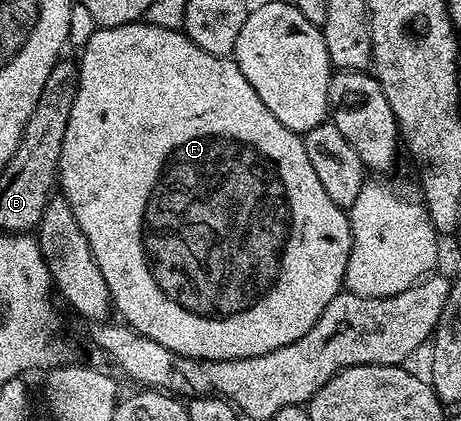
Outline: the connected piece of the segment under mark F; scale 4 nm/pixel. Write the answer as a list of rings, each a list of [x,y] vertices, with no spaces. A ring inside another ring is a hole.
[[[143,19],[93,31],[78,65],[76,103],[72,103],[72,115],[68,115],[56,181],[92,247],[100,275],[108,283],[113,308],[122,312],[121,320],[140,336],[160,343],[160,347],[199,361],[239,361],[276,351],[300,339],[343,288],[350,248],[354,246],[347,210],[328,199],[308,159],[305,140],[268,111],[234,59],[217,57],[196,47],[182,29],[150,25]]]

